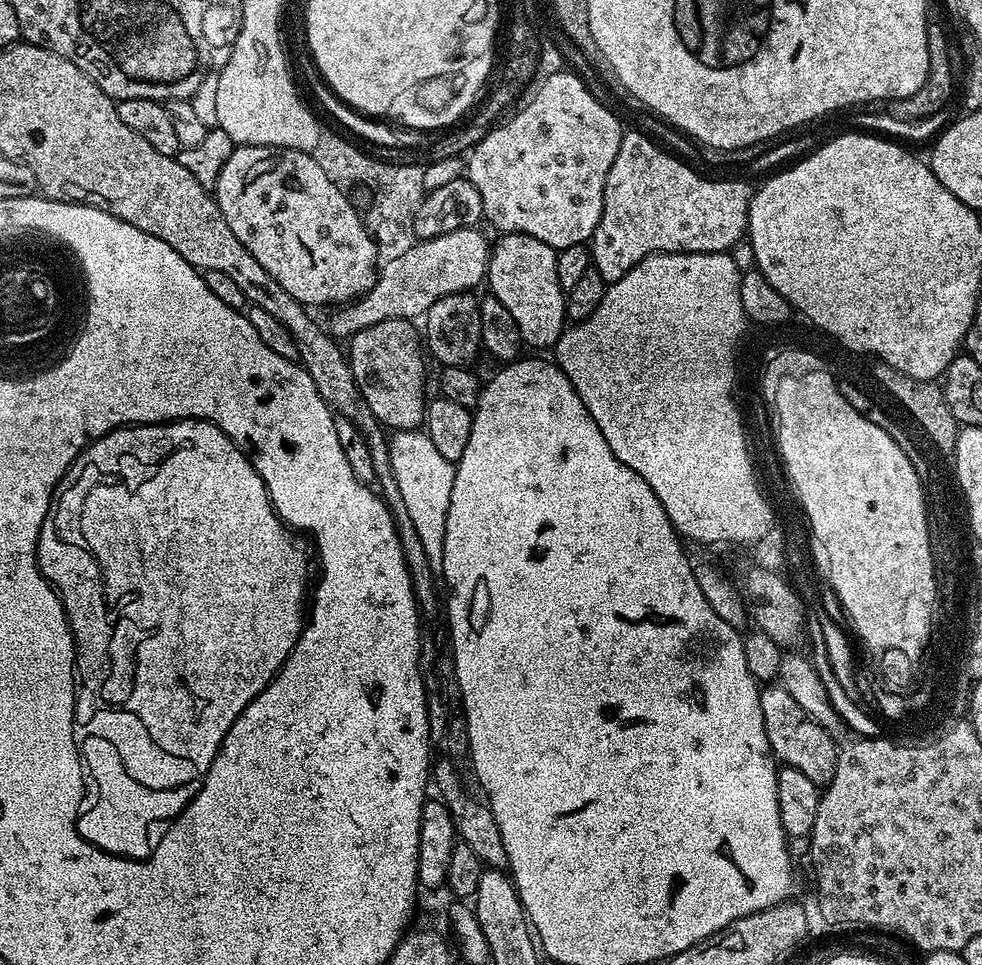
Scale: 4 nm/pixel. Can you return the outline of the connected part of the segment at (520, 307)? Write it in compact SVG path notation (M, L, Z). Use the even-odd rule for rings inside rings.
M509 232L499 237L500 241L493 243L490 248L490 255L488 258L488 275L486 277L486 284L489 284L491 295L498 298L498 302L502 302L502 306L506 306L506 310L510 310L510 318L514 318L514 322L520 331L521 341L525 345L528 344L532 348L548 348L551 349L560 340L560 335L564 333L566 327L566 292L565 289L560 287L558 282L558 266L556 265L557 249L546 246L546 242L542 242L538 238L530 238L521 232Z

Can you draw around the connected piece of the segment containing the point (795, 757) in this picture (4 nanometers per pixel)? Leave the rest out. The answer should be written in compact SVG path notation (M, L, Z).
M768 686L761 691L762 722L766 726L766 738L772 747L772 755L781 765L802 770L810 782L817 786L826 786L834 778L838 747L828 732L794 698L785 688Z

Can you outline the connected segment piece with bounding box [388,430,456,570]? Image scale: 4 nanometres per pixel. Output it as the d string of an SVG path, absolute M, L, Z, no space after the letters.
M424 430L393 431L388 436L388 453L398 494L402 494L402 502L406 502L406 514L410 514L414 530L418 530L422 550L426 550L432 569L443 569L446 514L450 510L450 490L454 490L456 477L453 461L442 458Z

